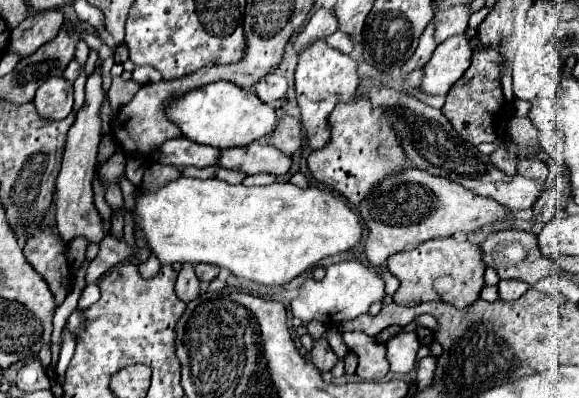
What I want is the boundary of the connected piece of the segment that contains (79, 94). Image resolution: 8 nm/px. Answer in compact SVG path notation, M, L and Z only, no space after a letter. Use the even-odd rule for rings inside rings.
M84 71L79 75L79 77L74 81L74 106L73 112L77 113L85 101L85 83L86 83L86 74Z

